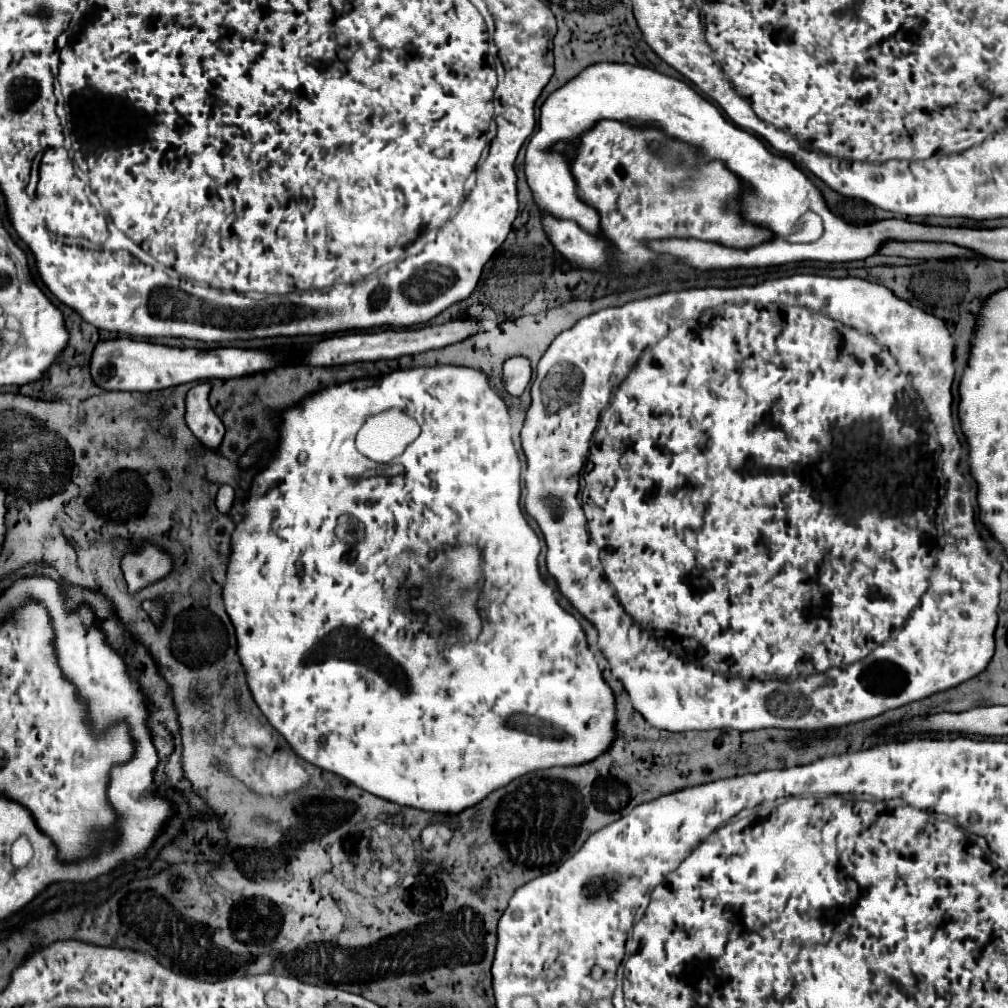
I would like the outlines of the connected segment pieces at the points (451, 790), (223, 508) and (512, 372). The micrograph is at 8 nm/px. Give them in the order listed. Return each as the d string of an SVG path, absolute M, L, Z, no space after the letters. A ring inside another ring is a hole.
M439 364L439 366L395 370L383 376L331 384L331 386L325 386L321 390L307 394L297 404L283 408L279 412L277 432L279 432L279 442L271 454L271 460L261 472L255 474L251 492L243 508L239 510L241 520L231 536L231 554L229 554L229 564L225 572L225 584L223 584L223 604L225 604L225 612L229 614L235 626L237 656L245 670L247 686L251 686L253 700L257 702L259 710L269 720L269 724L287 740L287 744L293 748L293 752L299 758L303 758L305 762L325 772L337 774L345 778L347 782L355 784L357 788L377 798L383 798L387 802L393 802L399 806L411 806L411 808L435 812L435 814L461 814L463 810L473 808L479 802L483 802L495 790L511 784L513 780L529 772L545 770L553 766L581 766L581 764L593 762L595 758L611 750L617 738L615 694L605 684L605 678L597 666L597 660L587 646L585 630L569 612L561 608L553 590L547 586L547 582L539 574L539 564L537 564L537 558L541 552L539 538L527 524L521 512L521 506L519 506L521 462L519 462L519 456L511 440L509 408L491 388L487 374L475 368L467 368L467 366ZM391 408L399 408L405 414L409 414L411 418L417 418L421 426L419 438L407 448L407 458L403 456L405 474L401 476L379 474L379 468L385 468L385 466L379 466L363 458L355 448L355 434L367 422L367 418L373 414L391 410ZM343 516L359 524L363 528L363 534L337 534L337 524ZM482 564L483 572L485 572L485 582L483 582L485 626L483 626L481 611L478 607L482 599L482 593L478 587L479 581L484 577L481 570ZM441 566L446 566L443 572L447 576L437 574L437 580L429 582L423 588L421 602L425 600L427 610L419 610L419 612L429 612L433 616L447 616L449 620L451 616L454 617L460 629L455 636L448 635L447 638L444 638L447 630L438 619L429 622L429 618L421 618L419 614L413 614L409 608L409 602L393 604L395 596L401 592L401 586L409 577L409 570L424 570L425 573L433 575L440 571ZM435 630L437 631L435 637L439 638L438 649L440 651L457 644L464 636L468 636L470 642L463 640L461 644L445 650L445 658L443 658L437 652L437 644L433 640Z
M227 484L222 485L215 499L217 509L223 514L228 514L233 505L234 497L234 489Z
M513 356L505 362L505 368L503 368L503 382L507 384L507 392L511 396L521 396L523 390L529 386L531 382L531 362L529 358L525 356Z

